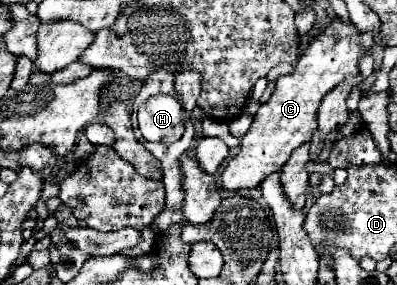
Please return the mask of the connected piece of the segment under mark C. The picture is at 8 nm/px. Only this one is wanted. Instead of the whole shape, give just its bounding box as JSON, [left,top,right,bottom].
[221,18,373,192]

